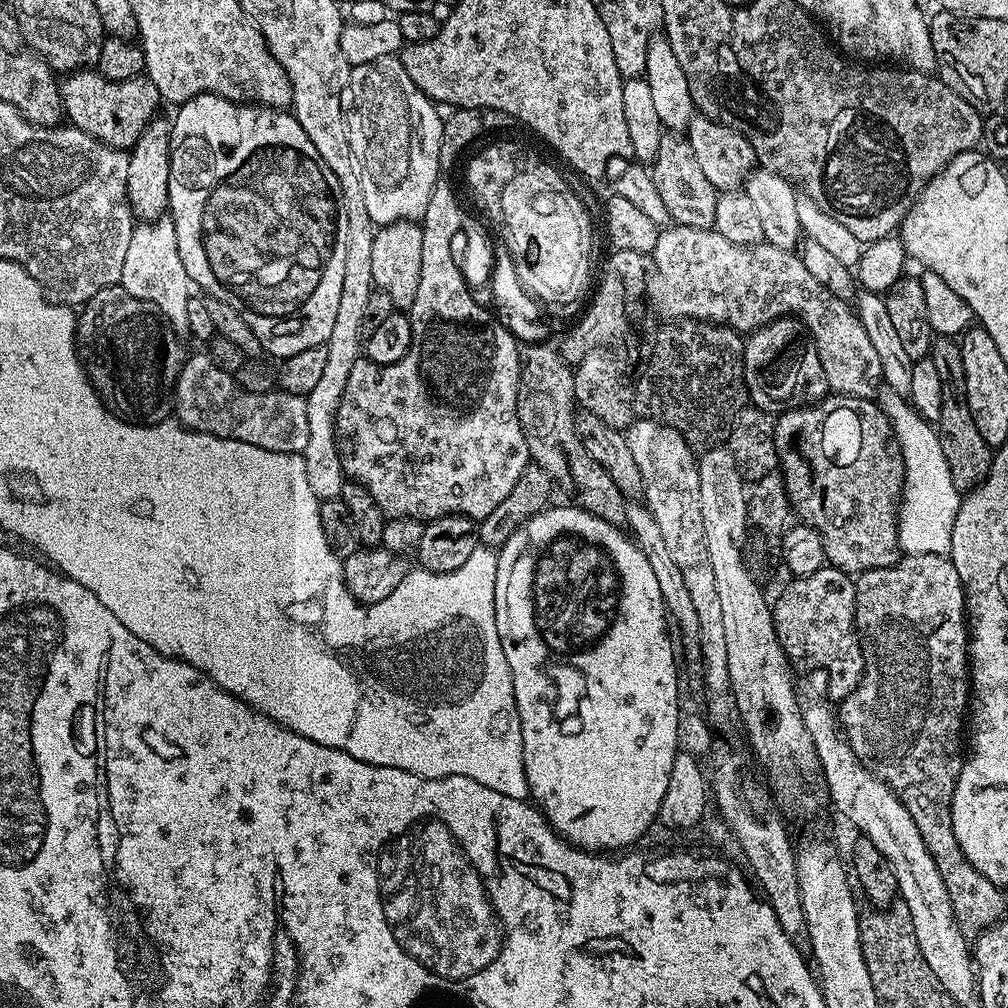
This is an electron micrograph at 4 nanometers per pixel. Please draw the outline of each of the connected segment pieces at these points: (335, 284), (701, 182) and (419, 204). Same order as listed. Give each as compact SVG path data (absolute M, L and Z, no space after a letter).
M203 92L190 98L175 109L176 121L170 124L170 182L168 183L168 212L174 222L174 234L178 234L178 258L186 266L186 274L193 285L201 288L201 293L234 306L238 314L254 330L261 349L272 356L283 358L293 356L310 346L325 345L334 327L334 317L338 315L338 302L342 299L342 278L346 274L346 206L338 178L332 173L332 165L320 157L321 149L302 130L295 116L288 110L277 110L254 104L237 104L215 96L213 92Z
M666 134L658 146L655 160L651 161L650 171L654 186L658 186L658 195L661 196L673 222L695 228L713 227L718 190L706 178L687 135Z
M399 55L374 58L374 62L355 65L349 71L340 103L346 106L351 116L346 128L348 151L358 165L362 198L366 198L366 214L370 214L373 225L383 226L399 220L423 221L426 202L430 202L430 194L441 179L440 144L443 142L444 120L436 113L437 105L426 94L422 94L418 86L414 86Z

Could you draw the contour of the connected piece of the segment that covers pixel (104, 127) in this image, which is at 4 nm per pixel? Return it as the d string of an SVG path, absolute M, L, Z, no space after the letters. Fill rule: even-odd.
M77 70L69 72L59 81L60 103L65 117L70 119L71 127L80 128L95 140L101 140L112 148L131 150L138 142L144 127L157 115L156 107L162 104L158 86L147 75L137 74L128 80L110 80L99 70Z

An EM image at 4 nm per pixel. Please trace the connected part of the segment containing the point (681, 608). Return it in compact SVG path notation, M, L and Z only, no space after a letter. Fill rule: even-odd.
M629 503L626 508L626 526L630 531L636 545L646 554L646 564L650 570L654 570L655 591L664 600L664 606L669 617L676 619L677 624L682 628L684 638L684 652L693 662L700 659L700 639L698 638L698 614L694 611L694 601L690 598L690 590L686 590L686 582L682 578L682 570L678 570L674 557L666 547L666 542L662 539L662 530L658 530L658 522L654 514L643 503Z

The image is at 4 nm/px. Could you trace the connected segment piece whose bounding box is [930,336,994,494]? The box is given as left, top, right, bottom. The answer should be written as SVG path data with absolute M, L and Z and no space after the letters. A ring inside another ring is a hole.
M936 336L932 342L930 359L934 370L938 370L944 382L938 421L942 454L946 454L946 462L950 466L950 478L954 478L954 486L964 494L975 488L988 475L994 449L984 441L982 434L978 434L978 426L974 426L974 418L970 418L968 404L964 401L964 367L959 343L951 336Z

